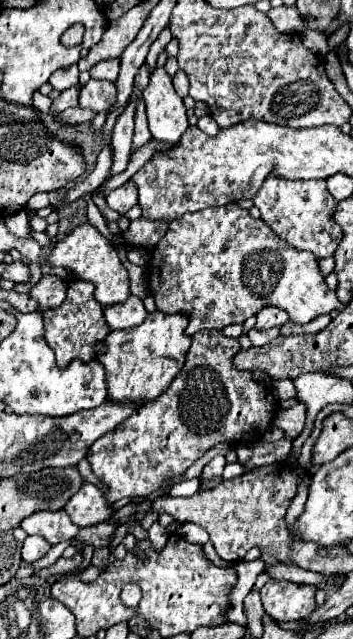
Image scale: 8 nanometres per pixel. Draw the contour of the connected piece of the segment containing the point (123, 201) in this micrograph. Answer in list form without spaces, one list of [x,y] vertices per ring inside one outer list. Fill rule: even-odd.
[[[127,183],[127,185],[121,185],[121,187],[117,187],[115,191],[111,191],[109,195],[107,195],[107,203],[111,205],[111,209],[115,209],[117,213],[127,213],[131,207],[135,207],[137,205],[137,189],[131,185],[131,183]]]

